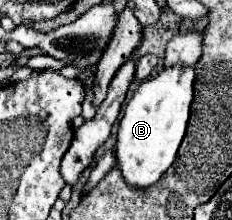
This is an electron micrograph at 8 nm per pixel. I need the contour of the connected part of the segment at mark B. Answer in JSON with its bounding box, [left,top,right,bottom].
[115,65,193,189]

